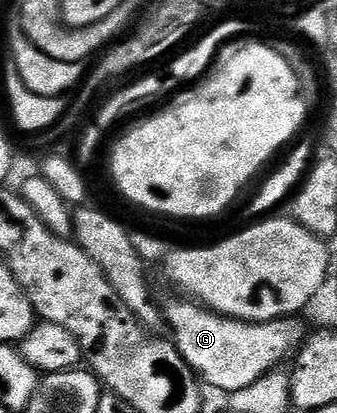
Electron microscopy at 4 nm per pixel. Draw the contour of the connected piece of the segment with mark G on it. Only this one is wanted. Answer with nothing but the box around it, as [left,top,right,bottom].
[164,297,308,393]

